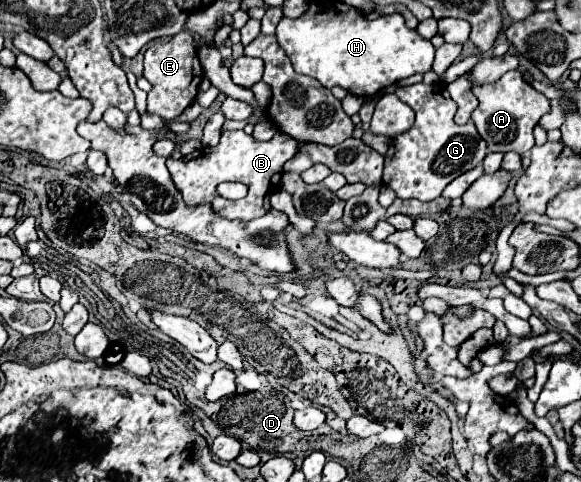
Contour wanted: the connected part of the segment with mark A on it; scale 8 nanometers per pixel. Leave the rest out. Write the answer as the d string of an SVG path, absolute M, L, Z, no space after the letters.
M518 69L504 73L494 83L474 85L472 91L480 101L472 113L472 121L480 137L488 143L488 151L500 151L500 153L516 151L522 155L534 147L532 129L540 121L540 117L550 111L550 105L546 97L542 97L542 93L538 93L530 83L522 79L522 73Z

